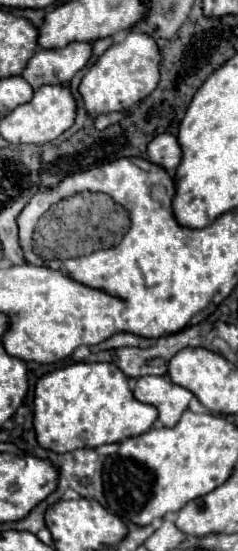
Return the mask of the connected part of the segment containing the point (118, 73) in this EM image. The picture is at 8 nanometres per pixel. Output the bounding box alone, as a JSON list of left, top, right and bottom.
[80,32,160,116]

